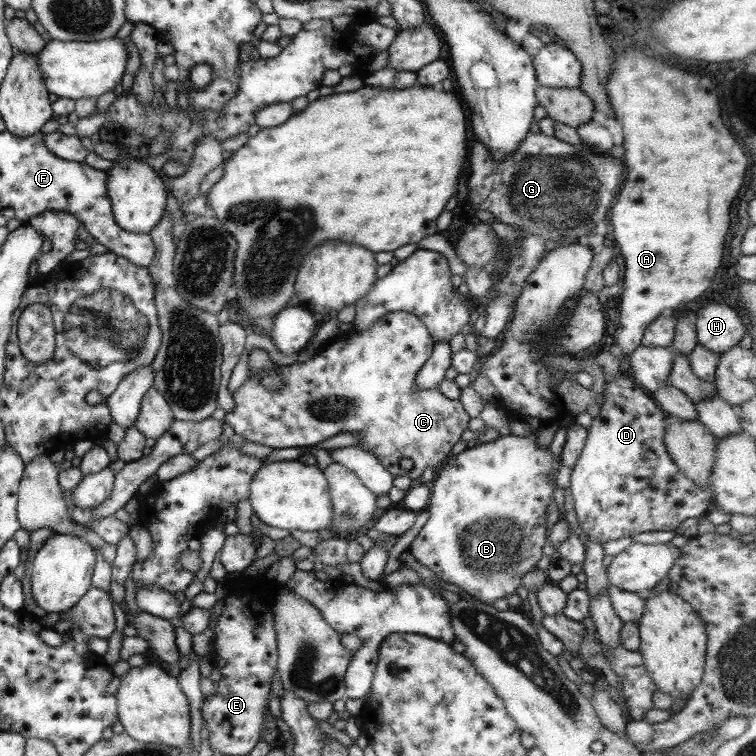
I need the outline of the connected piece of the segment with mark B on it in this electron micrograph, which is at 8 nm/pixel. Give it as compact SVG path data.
M510 433L449 455L429 490L428 519L407 548L435 578L461 588L480 603L491 605L497 598L522 592L521 578L536 568L541 547L546 544L547 504L553 500L556 487L555 479L549 479L549 474L559 468L560 460L553 458L548 447L539 450L535 440L536 435L532 433L529 436Z

